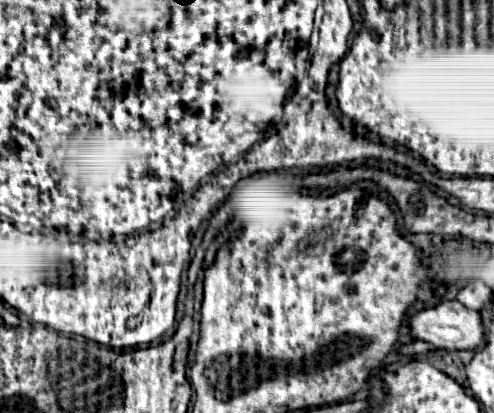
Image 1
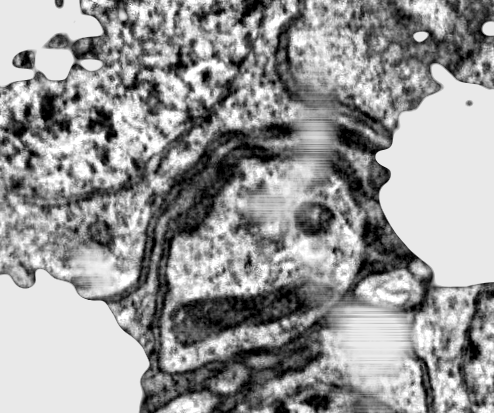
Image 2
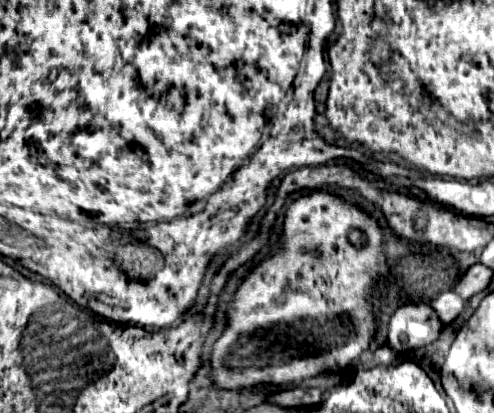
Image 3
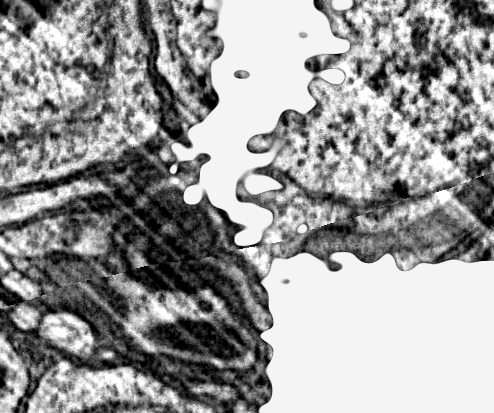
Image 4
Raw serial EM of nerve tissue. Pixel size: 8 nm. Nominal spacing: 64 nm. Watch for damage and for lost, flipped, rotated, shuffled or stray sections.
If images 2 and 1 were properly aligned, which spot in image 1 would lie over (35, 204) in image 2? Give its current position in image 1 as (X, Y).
(83, 245)

